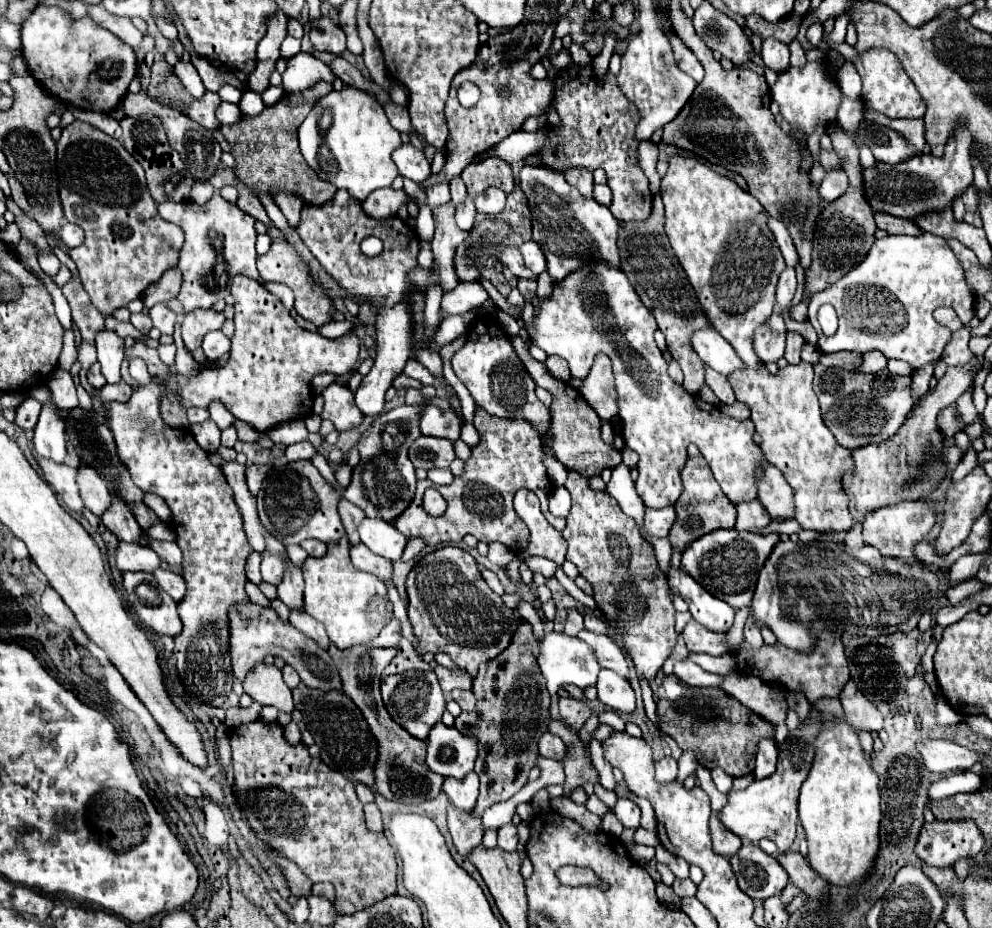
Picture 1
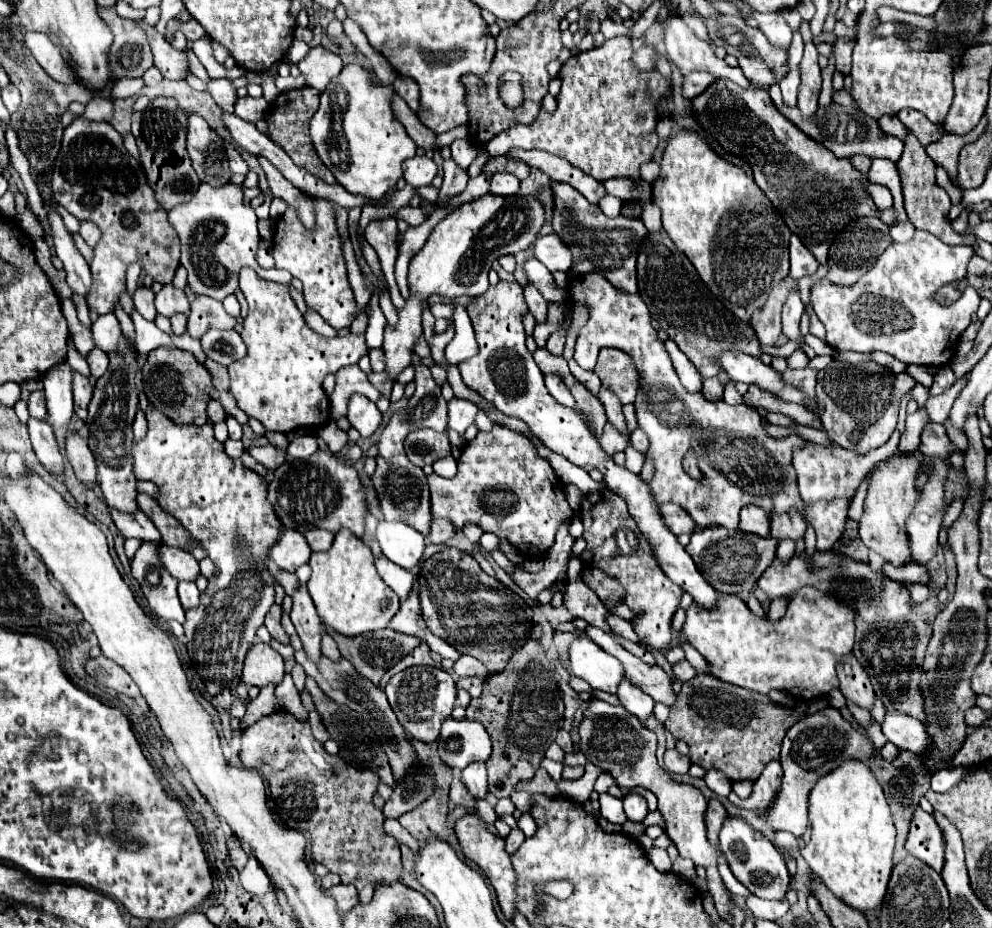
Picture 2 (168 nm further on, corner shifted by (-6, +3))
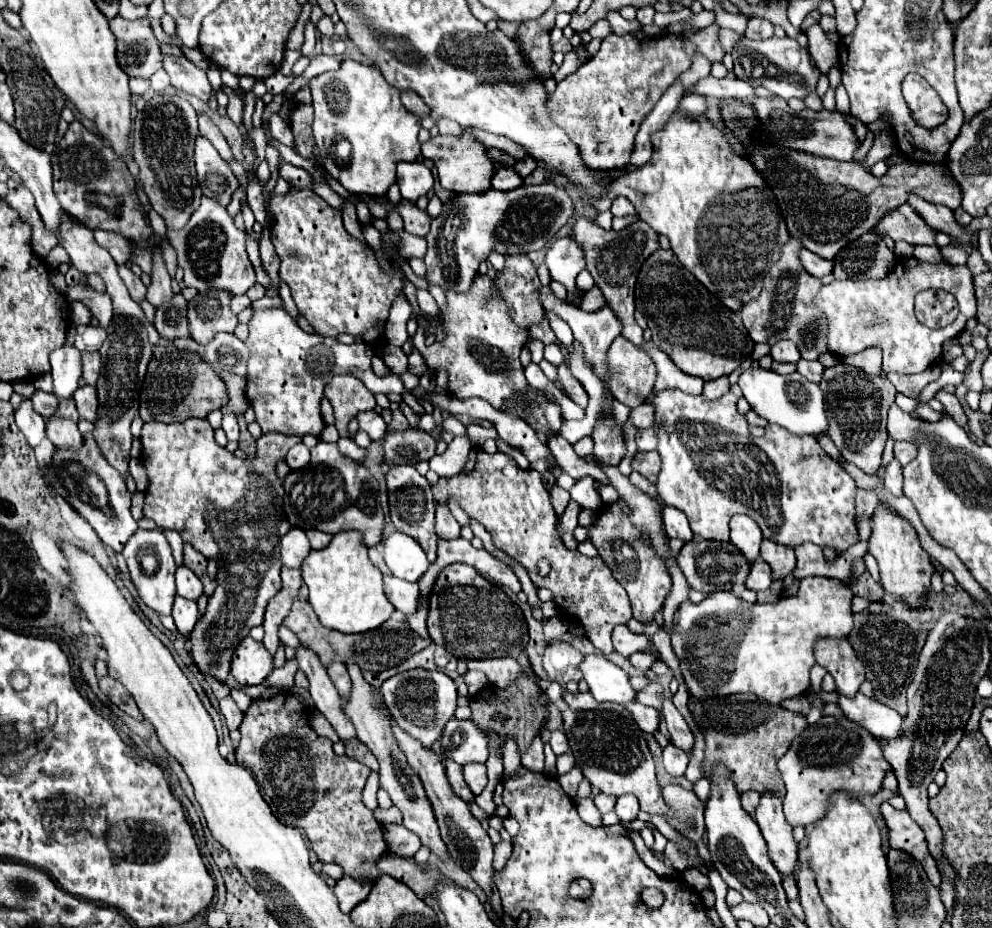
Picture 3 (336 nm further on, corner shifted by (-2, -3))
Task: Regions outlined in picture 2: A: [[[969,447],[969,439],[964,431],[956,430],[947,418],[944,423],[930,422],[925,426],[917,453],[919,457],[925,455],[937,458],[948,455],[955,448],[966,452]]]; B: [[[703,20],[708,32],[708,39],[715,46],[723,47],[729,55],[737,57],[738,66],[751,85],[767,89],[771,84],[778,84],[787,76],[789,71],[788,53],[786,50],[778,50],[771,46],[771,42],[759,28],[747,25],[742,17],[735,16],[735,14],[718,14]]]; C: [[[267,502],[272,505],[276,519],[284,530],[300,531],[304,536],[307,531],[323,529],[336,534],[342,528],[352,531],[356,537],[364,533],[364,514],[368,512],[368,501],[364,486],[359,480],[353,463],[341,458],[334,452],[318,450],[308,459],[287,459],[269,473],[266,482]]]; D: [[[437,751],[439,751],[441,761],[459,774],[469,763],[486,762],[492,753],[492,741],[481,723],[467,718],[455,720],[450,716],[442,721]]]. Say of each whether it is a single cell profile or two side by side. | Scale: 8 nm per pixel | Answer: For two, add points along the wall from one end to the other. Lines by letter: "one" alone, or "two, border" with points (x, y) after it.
A: two, border (944, 423), (947, 439), (954, 448)
B: one
C: one
D: one

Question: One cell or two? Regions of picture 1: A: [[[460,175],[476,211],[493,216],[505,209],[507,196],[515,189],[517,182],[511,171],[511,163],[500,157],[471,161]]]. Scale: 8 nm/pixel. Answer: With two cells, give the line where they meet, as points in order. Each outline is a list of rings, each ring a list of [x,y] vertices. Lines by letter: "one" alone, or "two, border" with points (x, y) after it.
A: two, border (507, 195), (500, 188), (491, 185), (472, 199)

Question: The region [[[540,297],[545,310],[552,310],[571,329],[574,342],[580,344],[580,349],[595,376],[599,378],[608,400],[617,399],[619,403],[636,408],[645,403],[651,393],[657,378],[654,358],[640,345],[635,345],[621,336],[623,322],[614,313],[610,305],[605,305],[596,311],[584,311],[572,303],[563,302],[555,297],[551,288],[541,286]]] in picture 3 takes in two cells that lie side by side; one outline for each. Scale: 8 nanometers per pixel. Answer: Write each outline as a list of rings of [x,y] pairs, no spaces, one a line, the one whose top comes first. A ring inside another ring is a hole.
[[[541,286],[540,297],[545,310],[552,310],[557,316],[561,317],[563,322],[571,329],[573,333],[574,342],[580,344],[580,349],[584,354],[583,360],[586,361],[590,369],[593,370],[595,376],[599,378],[602,383],[602,387],[605,391],[605,395],[608,400],[612,400],[613,394],[610,391],[608,378],[609,378],[609,364],[607,354],[613,340],[621,335],[623,330],[623,322],[619,319],[618,315],[614,313],[610,305],[605,305],[601,309],[596,311],[584,311],[583,308],[576,307],[572,303],[563,302],[555,297],[551,288]]]
[[[619,335],[607,354],[608,384],[613,398],[636,408],[645,403],[657,378],[654,358],[640,345]]]

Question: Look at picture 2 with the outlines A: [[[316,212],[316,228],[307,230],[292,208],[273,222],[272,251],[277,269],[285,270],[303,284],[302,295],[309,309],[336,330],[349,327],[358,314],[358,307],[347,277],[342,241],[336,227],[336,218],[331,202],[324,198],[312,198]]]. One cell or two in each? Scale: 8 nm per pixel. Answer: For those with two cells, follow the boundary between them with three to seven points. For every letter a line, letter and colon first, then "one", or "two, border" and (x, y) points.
A: one

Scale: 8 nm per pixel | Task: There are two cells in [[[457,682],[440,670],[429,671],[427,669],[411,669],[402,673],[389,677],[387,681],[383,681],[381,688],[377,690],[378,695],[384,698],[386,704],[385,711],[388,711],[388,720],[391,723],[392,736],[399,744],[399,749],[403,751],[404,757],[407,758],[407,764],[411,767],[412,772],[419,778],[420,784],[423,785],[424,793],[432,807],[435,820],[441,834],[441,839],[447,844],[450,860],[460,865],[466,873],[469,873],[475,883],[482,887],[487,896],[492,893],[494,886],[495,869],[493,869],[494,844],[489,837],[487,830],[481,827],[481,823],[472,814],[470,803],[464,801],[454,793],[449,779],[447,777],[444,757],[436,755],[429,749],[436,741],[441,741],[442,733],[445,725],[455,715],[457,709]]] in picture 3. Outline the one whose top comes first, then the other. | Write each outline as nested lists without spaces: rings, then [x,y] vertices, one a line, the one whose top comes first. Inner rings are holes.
[[[416,668],[389,677],[377,693],[384,698],[385,711],[395,718],[399,727],[429,748],[436,741],[441,741],[445,725],[455,715],[458,707],[456,685],[457,682],[441,669],[429,671]]]
[[[390,713],[388,714],[388,720],[390,720],[392,736],[395,737],[396,744],[399,744],[399,749],[403,751],[404,757],[407,758],[407,764],[419,778],[420,784],[423,785],[424,793],[426,793],[432,807],[432,813],[434,813],[435,820],[438,823],[441,839],[447,844],[450,860],[460,865],[466,873],[469,873],[475,883],[484,889],[485,894],[490,896],[496,871],[492,864],[494,844],[487,830],[485,831],[479,820],[471,814],[470,803],[454,793],[447,777],[444,757],[436,755],[431,749],[422,745],[418,739],[414,739],[411,734],[401,729]]]

